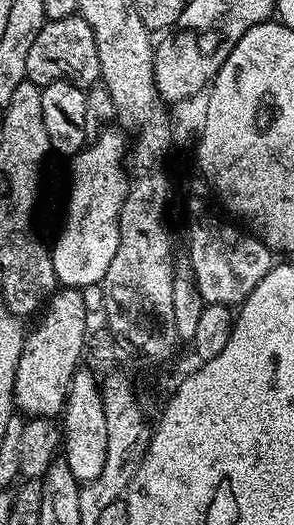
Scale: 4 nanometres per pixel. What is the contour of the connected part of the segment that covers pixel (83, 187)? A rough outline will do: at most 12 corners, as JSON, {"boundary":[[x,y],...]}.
{"boundary":[[105,129],[70,162],[56,282],[98,286],[119,246],[123,137]]}

